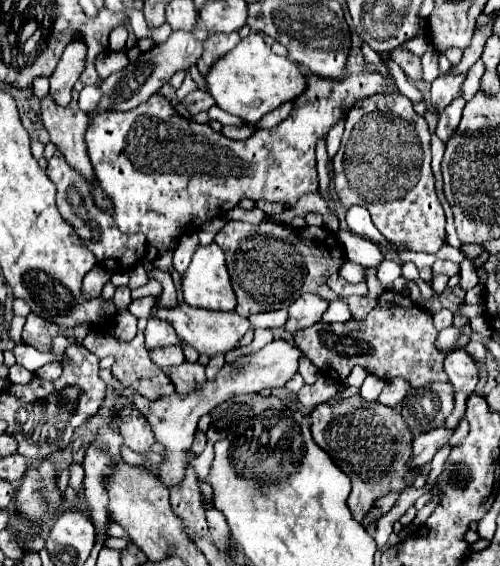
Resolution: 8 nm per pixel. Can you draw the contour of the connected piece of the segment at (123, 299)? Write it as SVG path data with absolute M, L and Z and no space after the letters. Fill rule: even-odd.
M120 286L120 288L116 288L112 302L114 302L114 306L116 306L118 310L124 310L124 308L132 302L132 298L130 298L130 288L128 288L128 286Z

